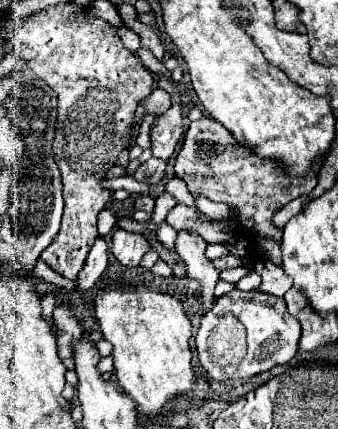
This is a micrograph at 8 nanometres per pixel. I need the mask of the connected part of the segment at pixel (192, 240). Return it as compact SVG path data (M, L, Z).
M177 234L175 250L185 264L187 278L191 278L199 284L201 306L203 306L205 312L209 312L213 308L213 302L215 302L213 288L219 280L219 272L215 270L213 262L207 260L205 248L207 248L207 242L201 236L197 236L197 234Z

